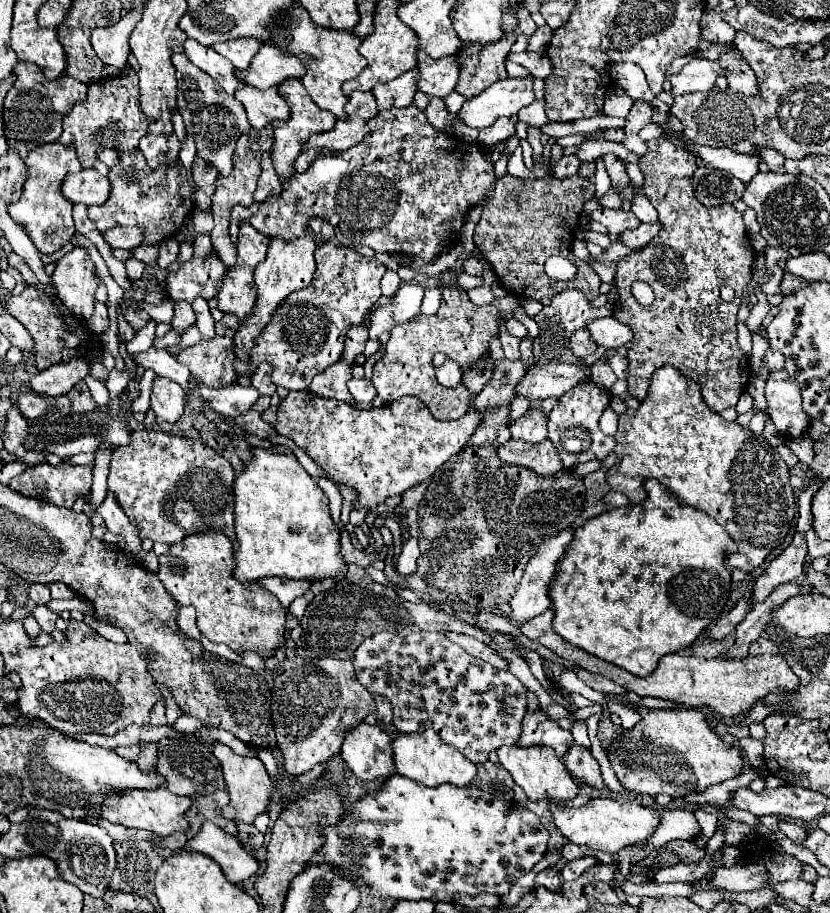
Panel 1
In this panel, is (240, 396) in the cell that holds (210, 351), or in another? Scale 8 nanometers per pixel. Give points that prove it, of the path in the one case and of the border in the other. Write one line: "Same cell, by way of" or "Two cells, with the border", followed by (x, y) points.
Two cells, with the border (207, 405), (203, 401), (203, 399), (201, 399), (199, 391), (200, 384), (205, 384), (212, 388), (223, 388), (227, 387), (227, 385), (234, 384)

